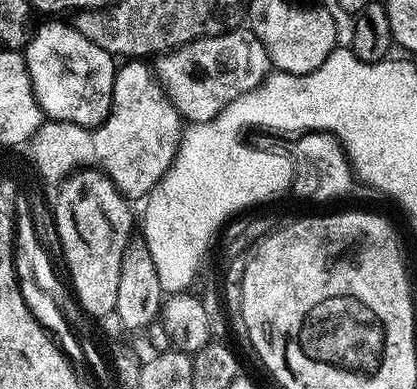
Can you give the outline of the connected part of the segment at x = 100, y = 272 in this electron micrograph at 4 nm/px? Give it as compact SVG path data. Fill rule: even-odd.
M77 169L59 184L58 190L60 192L54 202L54 218L62 260L68 266L68 275L72 278L70 290L85 316L111 316L118 301L118 277L122 277L124 254L130 246L128 234L132 231L133 204L116 188L112 178L100 169Z

